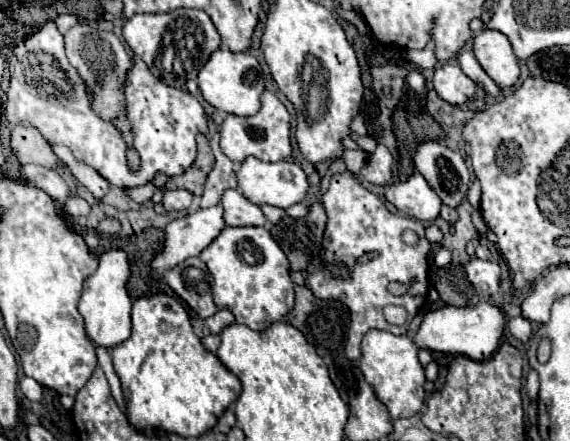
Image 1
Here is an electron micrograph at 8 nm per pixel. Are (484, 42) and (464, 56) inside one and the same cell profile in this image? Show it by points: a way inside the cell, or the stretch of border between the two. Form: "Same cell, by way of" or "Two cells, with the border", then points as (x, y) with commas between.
Two cells, with the border (470, 48), (474, 52), (477, 61), (481, 64), (481, 67), (485, 70), (485, 73), (504, 92)

